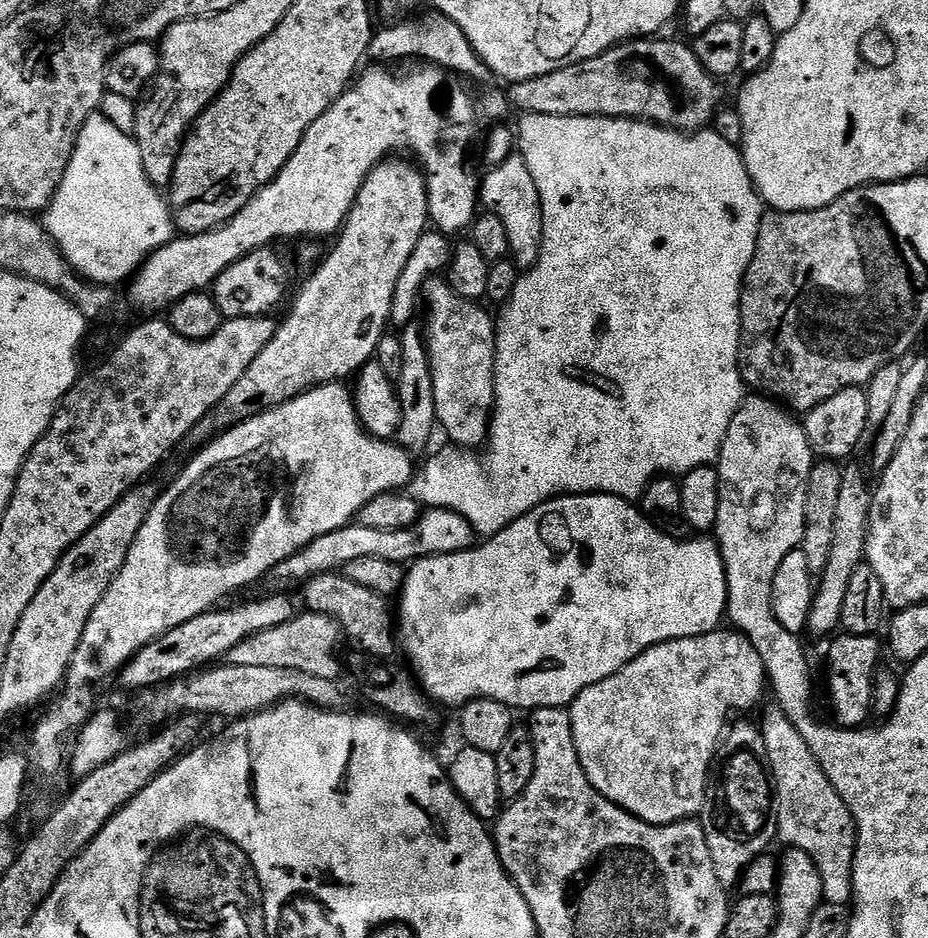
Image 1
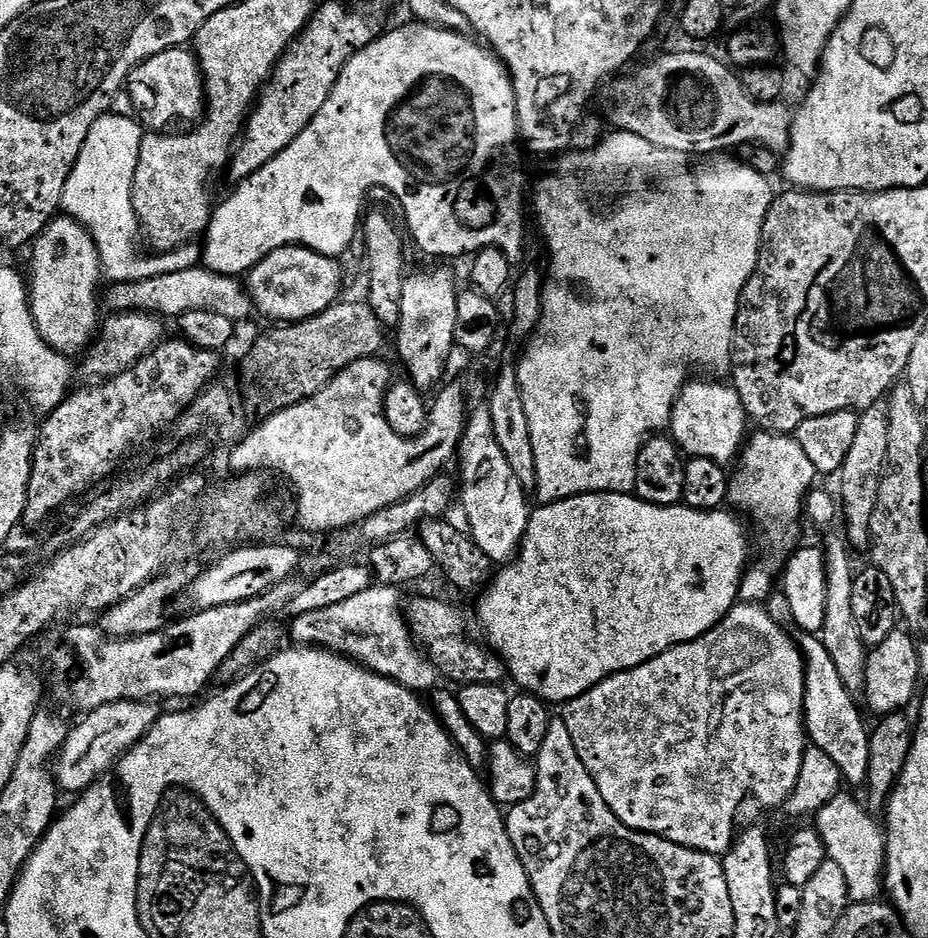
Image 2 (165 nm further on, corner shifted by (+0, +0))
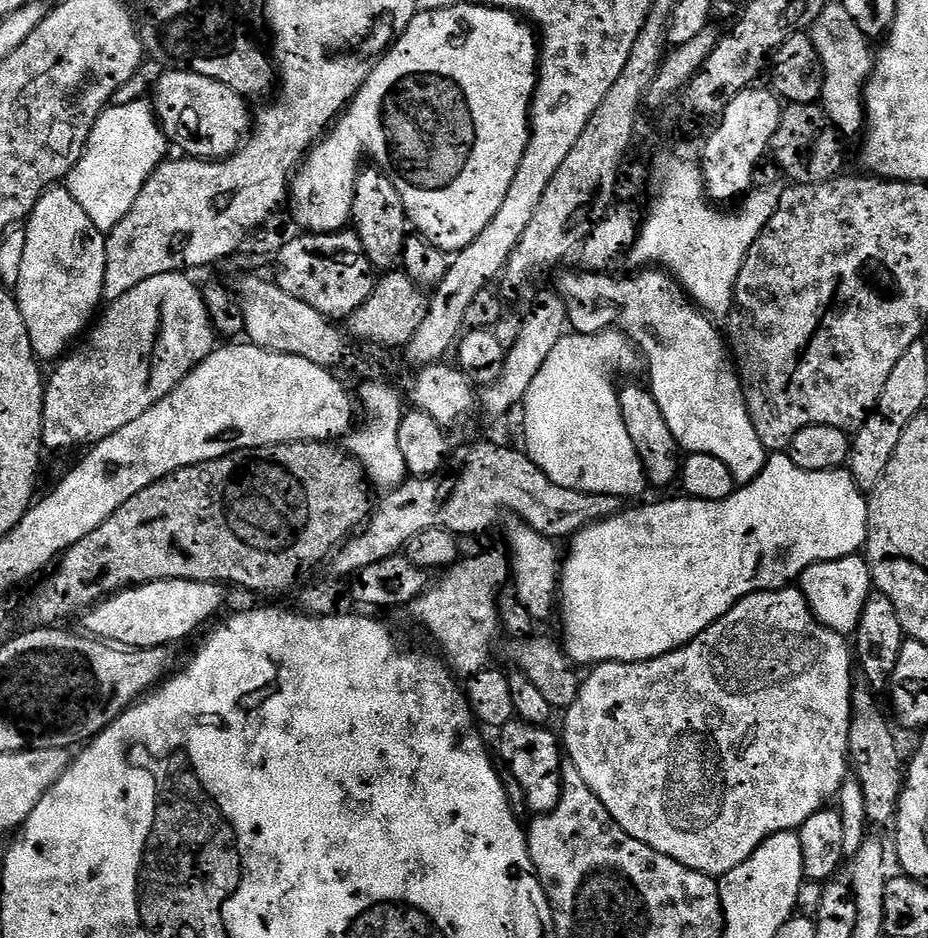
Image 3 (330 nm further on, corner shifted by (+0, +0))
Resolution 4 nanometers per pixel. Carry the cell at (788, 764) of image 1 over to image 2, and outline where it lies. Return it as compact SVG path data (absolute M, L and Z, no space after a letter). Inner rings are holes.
M837 794L830 802L822 805L819 812L814 816L814 827L822 838L822 842L828 851L828 859L838 862L842 874L846 878L848 887L848 899L853 904L871 904L881 895L882 881L884 879L884 841L886 839L885 829L882 827L875 815L863 803L860 804L852 796Z

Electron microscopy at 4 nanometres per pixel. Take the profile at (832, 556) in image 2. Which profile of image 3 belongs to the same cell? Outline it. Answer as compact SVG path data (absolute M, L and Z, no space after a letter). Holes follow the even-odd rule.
M860 678L852 685L852 713L850 714L850 738L848 739L848 759L854 778L861 784L866 802L867 823L891 825L896 819L896 804L904 788L906 764L900 761L900 748L892 733L894 724L880 709L877 693L873 692L868 681Z

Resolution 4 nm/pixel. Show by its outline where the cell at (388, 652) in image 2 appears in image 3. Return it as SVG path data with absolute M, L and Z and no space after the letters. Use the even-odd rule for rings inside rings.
M477 551L474 558L461 558L443 573L440 581L425 588L422 595L410 605L410 613L428 631L428 636L437 644L439 655L445 664L452 669L453 676L467 678L478 674L489 667L492 656L492 643L496 640L496 632L501 631L500 589L505 587L510 580L510 560L503 551L484 552Z

